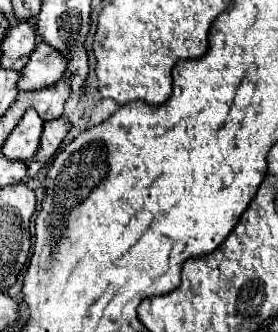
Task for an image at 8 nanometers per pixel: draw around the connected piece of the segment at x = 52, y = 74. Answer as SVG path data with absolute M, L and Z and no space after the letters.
M38 43L30 55L28 65L22 69L22 79L18 83L20 91L36 91L48 87L64 77L64 57L58 49L52 49L48 43Z

